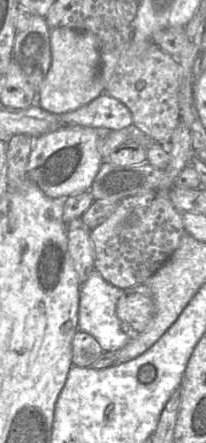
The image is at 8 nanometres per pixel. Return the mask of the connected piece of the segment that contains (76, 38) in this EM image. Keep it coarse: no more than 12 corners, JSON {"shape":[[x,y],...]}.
{"shape":[[50,29],[41,108],[74,111],[104,92],[96,36]]}

